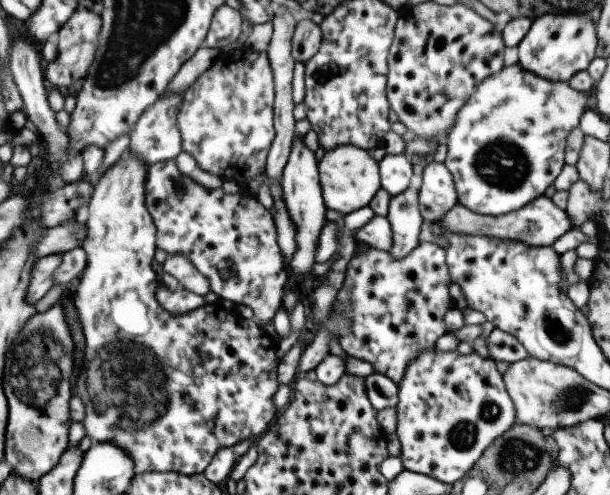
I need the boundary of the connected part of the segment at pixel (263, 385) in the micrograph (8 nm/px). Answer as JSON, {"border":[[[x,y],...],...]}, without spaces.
{"border":[[[129,150],[125,155],[123,155],[106,174],[100,176],[100,178],[96,179],[96,186],[95,186],[95,192],[93,193],[92,199],[89,202],[89,218],[86,221],[86,224],[88,225],[88,233],[86,233],[86,237],[84,237],[84,241],[81,245],[81,247],[88,253],[87,256],[87,264],[85,266],[84,273],[82,273],[81,276],[81,283],[79,284],[79,287],[76,291],[76,306],[78,307],[80,318],[85,330],[86,335],[86,342],[87,342],[87,349],[86,349],[86,364],[84,365],[83,377],[81,377],[78,381],[75,382],[75,394],[82,397],[82,402],[84,402],[84,405],[86,406],[86,416],[83,420],[84,426],[87,430],[87,435],[91,436],[94,440],[94,442],[105,442],[105,443],[114,443],[118,446],[124,447],[128,452],[129,455],[134,458],[136,463],[136,475],[147,472],[179,472],[183,475],[195,475],[204,473],[208,465],[212,462],[212,459],[215,458],[215,456],[218,454],[220,450],[223,450],[223,448],[228,448],[229,446],[234,446],[235,444],[238,444],[239,442],[244,442],[247,440],[247,438],[251,438],[251,436],[259,436],[259,434],[262,434],[266,428],[270,428],[271,424],[275,422],[275,419],[278,417],[280,413],[280,410],[276,408],[276,404],[274,404],[274,394],[278,392],[278,386],[280,386],[280,376],[278,376],[278,366],[280,366],[280,359],[278,356],[278,349],[279,349],[279,343],[280,341],[274,339],[268,332],[264,331],[262,329],[261,325],[258,324],[255,318],[252,318],[250,321],[245,320],[243,318],[240,318],[239,314],[237,312],[232,312],[230,309],[227,309],[225,307],[224,301],[219,301],[215,303],[208,303],[206,305],[199,306],[198,308],[195,308],[194,310],[191,310],[190,312],[187,312],[185,314],[180,314],[174,316],[171,312],[168,312],[168,309],[164,308],[162,304],[160,304],[160,301],[158,299],[158,296],[156,296],[156,291],[158,291],[158,274],[156,272],[158,270],[154,270],[154,256],[156,256],[156,250],[158,250],[158,232],[157,232],[157,226],[155,225],[155,220],[153,219],[153,216],[151,212],[147,208],[147,180],[148,180],[148,170],[149,170],[148,164],[144,162],[144,160],[140,160],[138,156],[134,156],[132,154],[132,151]]]}

